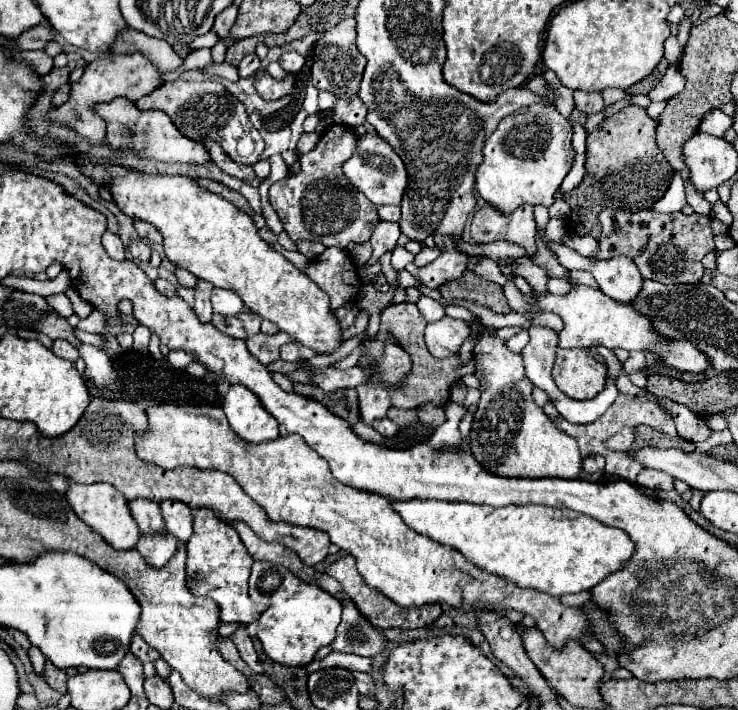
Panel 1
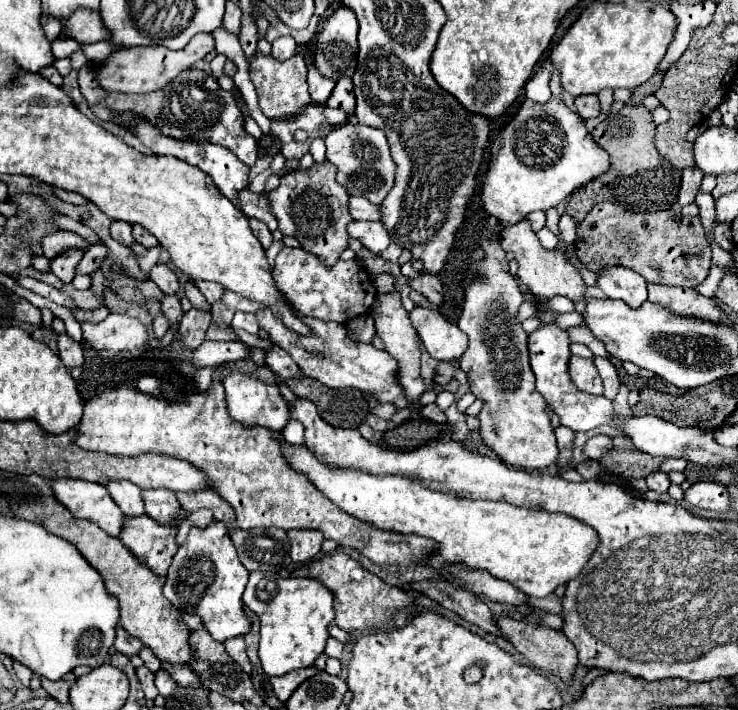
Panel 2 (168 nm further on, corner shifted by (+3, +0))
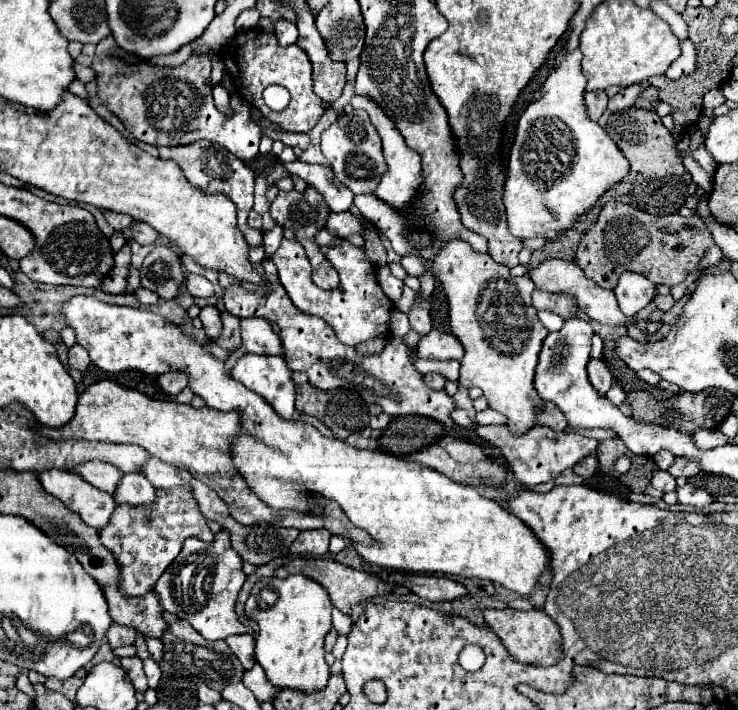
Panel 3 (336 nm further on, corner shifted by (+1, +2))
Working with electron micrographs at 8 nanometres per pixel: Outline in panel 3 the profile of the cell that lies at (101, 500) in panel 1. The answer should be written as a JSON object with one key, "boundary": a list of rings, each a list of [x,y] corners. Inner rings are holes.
{"boundary":[[[45,470],[39,472],[39,482],[57,500],[61,500],[71,512],[75,512],[87,526],[101,530],[107,526],[115,508],[113,496],[97,490],[85,482],[79,474],[69,470]]]}

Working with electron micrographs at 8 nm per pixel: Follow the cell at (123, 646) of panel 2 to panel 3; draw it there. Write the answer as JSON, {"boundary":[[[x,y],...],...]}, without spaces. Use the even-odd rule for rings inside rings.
{"boundary":[[[111,624],[105,638],[109,642],[111,648],[119,648],[119,646],[127,646],[127,644],[133,644],[135,642],[135,636],[137,632],[133,628],[127,628],[127,626],[119,626],[119,624]]]}

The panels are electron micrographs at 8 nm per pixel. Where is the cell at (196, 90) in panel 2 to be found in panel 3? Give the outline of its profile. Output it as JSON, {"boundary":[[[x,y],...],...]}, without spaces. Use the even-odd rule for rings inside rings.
{"boundary":[[[109,36],[97,44],[93,60],[99,98],[137,140],[153,146],[183,146],[203,138],[225,146],[233,156],[247,162],[257,156],[263,130],[253,122],[249,104],[239,96],[231,98],[231,116],[215,108],[209,80],[213,56],[215,50],[207,50],[203,54],[191,54],[179,66],[155,66],[141,56],[121,50],[113,36]]]}

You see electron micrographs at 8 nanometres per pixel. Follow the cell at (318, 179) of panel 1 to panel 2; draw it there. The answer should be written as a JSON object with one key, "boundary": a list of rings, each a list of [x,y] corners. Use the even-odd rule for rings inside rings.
{"boundary":[[[315,162],[309,170],[287,172],[281,176],[281,184],[267,192],[269,208],[279,222],[279,230],[283,236],[293,236],[301,242],[301,246],[319,256],[325,264],[335,264],[341,252],[349,246],[347,226],[353,220],[349,214],[349,194],[335,180],[337,168],[331,162]]]}

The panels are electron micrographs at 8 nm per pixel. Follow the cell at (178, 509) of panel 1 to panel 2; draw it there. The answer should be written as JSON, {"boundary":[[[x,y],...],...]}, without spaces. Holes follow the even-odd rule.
{"boundary":[[[167,490],[143,492],[143,502],[147,504],[147,514],[159,524],[171,524],[173,520],[177,520],[177,514],[181,512],[181,504],[175,492]]]}

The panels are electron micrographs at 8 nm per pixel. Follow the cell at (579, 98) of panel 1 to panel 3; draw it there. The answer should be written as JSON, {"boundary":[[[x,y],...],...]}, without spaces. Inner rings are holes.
{"boundary":[[[585,92],[585,106],[591,120],[599,120],[607,110],[607,94],[605,92]]]}

